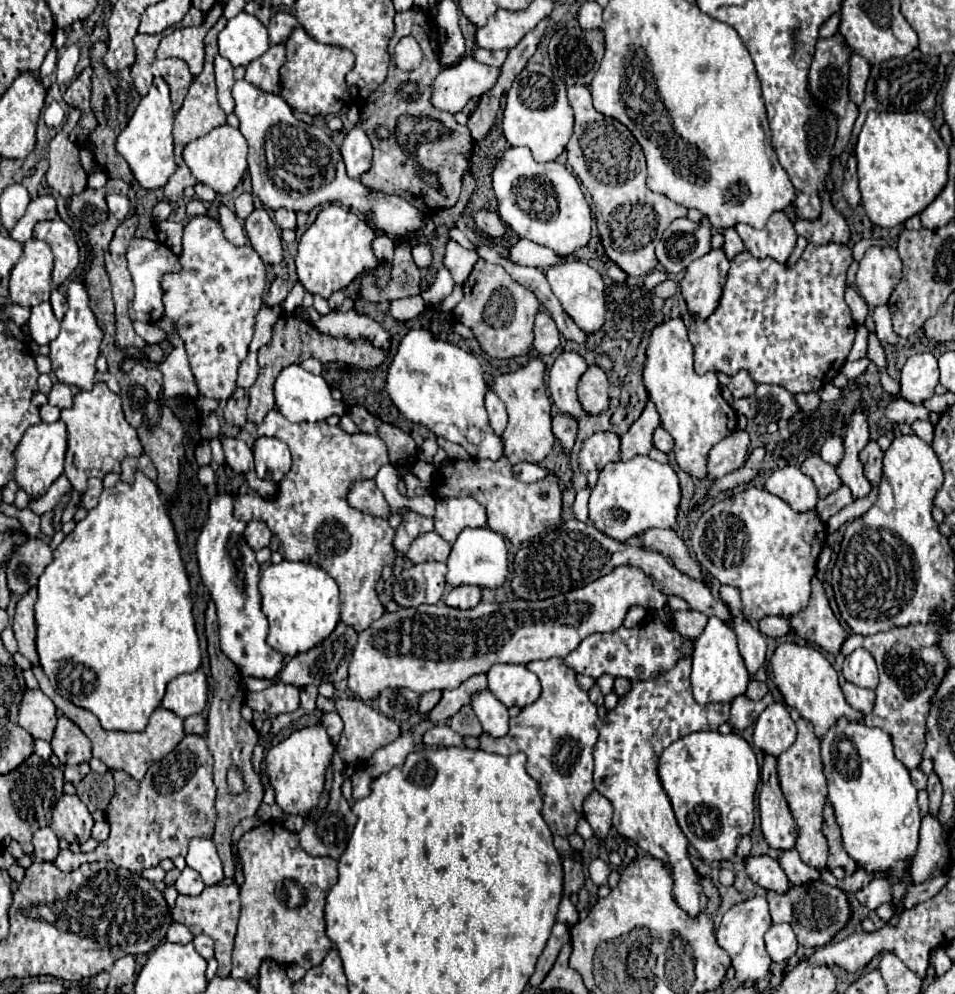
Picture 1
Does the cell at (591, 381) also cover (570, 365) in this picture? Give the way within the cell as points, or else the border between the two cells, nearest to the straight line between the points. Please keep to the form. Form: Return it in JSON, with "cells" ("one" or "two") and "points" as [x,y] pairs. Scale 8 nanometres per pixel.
{"cells":"two","points":[[586,414],[578,398],[577,387],[588,366]]}

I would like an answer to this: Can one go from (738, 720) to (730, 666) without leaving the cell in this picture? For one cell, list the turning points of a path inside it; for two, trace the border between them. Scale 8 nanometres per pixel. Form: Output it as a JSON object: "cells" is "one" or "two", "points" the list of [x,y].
{"cells":"two","points":[[730,704],[737,697],[745,695]]}

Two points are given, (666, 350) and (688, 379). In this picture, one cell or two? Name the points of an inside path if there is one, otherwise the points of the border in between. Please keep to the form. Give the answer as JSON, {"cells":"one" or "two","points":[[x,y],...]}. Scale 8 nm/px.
{"cells":"one","points":[[671,367]]}

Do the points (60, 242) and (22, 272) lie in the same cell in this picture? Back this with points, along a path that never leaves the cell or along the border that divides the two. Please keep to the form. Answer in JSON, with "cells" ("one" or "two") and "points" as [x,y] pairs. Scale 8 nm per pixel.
{"cells":"two","points":[[34,238],[45,241],[53,250],[54,267],[52,270],[52,282],[54,287]]}

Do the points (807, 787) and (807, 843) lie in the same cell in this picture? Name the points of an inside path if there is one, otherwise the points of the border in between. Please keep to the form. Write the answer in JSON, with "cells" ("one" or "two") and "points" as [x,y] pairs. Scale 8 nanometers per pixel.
{"cells":"one","points":[[805,815]]}

